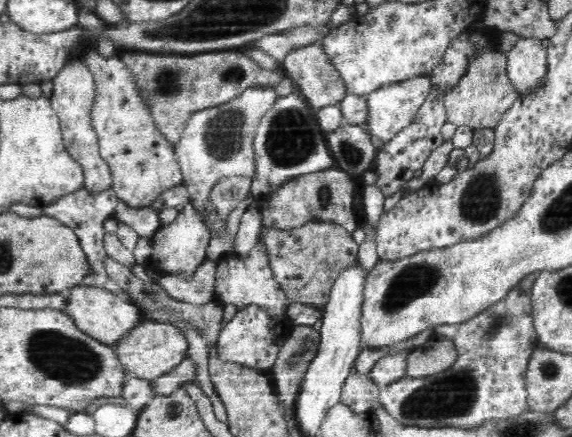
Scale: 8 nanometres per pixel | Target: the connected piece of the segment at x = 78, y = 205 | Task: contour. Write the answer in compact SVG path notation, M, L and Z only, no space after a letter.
M84 187L77 190L76 193L69 194L58 201L53 201L51 205L41 208L43 214L56 218L63 224L66 224L77 235L77 238L80 239L81 249L87 255L89 266L95 271L84 278L82 282L83 286L96 286L97 288L105 289L114 289L114 287L117 287L115 282L107 274L105 268L106 264L104 260L108 255L104 247L105 230L103 230L103 222L113 218L118 202L119 199L117 199L116 193L112 188L94 194L87 187Z

